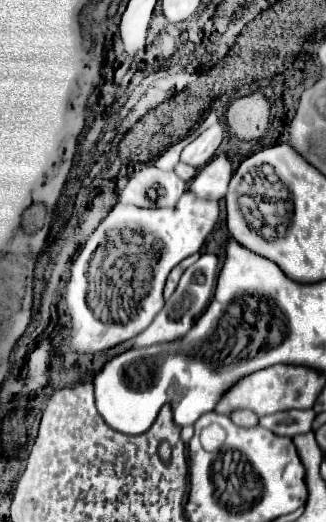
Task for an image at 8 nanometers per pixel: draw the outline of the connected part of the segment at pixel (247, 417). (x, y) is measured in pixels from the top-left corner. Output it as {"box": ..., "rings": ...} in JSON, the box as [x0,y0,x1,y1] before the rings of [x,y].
{"box":[231,411,259,427],"rings":[[[237,411],[235,415],[231,415],[231,419],[239,427],[255,427],[255,425],[259,425],[259,417],[253,411]]]}

